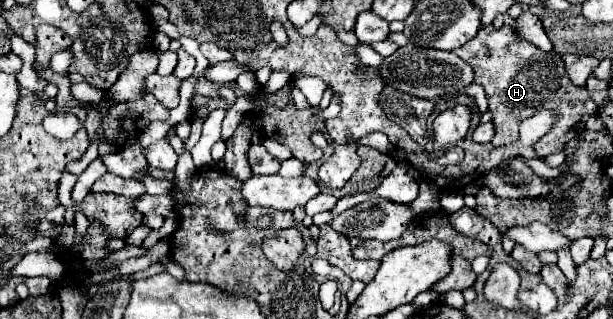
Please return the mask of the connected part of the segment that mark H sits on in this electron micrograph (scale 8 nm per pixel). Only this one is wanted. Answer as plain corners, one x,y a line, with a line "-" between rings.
483,26
481,32
473,40
457,48
455,54
463,58
469,66
473,66
475,82
485,88
495,124
495,136
491,140
495,146
515,142
519,138
519,124
535,110
557,108
557,126
535,146
535,152
541,158
557,154
565,150
567,142
571,142
583,130
587,118
597,112
597,104
589,98
587,90
583,86
575,86
569,80
563,58
557,56
557,52
541,52
537,46
515,36
509,26

